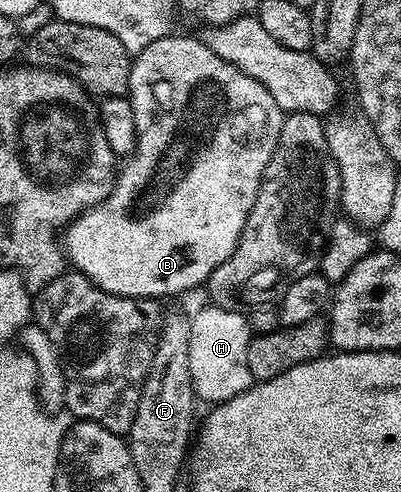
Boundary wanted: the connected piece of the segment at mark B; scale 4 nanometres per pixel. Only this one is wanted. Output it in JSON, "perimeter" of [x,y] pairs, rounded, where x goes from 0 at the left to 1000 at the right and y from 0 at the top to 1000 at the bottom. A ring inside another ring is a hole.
{"perimeter":[[[434,71],[394,79],[334,114],[314,199],[327,203],[327,228],[337,248],[337,303],[309,329],[319,331],[294,341],[277,398],[190,441],[152,478],[165,533],[175,541],[180,535],[187,541],[180,545],[212,561],[234,583],[249,583],[262,596],[297,600],[307,608],[377,612],[367,608],[406,608],[414,600],[456,600],[484,583],[504,585],[531,551],[586,512],[621,433],[641,409],[661,343],[691,303],[701,254],[711,240],[708,228],[698,226],[676,191],[648,169],[561,126],[514,85],[494,87],[491,81],[464,79],[456,71]]]}

